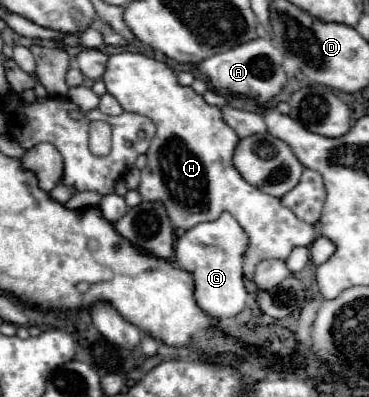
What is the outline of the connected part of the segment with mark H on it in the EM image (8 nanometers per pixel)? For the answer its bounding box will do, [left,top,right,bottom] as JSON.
[103,53,317,279]

